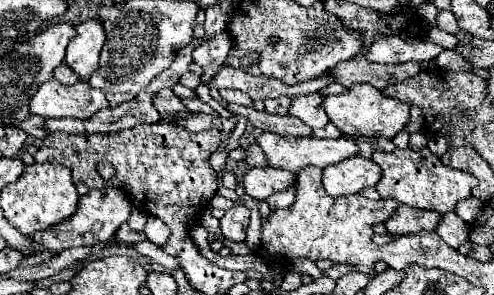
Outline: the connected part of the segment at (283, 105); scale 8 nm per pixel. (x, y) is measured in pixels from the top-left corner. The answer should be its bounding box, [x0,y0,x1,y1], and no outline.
[264,96,290,114]

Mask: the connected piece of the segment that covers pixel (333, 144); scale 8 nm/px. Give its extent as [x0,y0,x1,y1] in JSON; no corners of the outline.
[256,132,358,172]

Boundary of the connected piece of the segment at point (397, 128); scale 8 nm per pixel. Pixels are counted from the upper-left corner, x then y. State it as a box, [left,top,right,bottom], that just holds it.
[322,84,410,138]

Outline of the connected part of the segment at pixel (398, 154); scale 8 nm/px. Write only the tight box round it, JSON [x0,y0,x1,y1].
[372,148,476,214]

